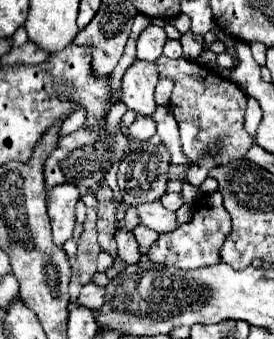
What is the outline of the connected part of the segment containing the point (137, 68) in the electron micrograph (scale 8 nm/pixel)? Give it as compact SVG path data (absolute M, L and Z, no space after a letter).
M136 59L122 77L122 103L144 117L156 111L154 87L158 83L158 67L148 61Z

